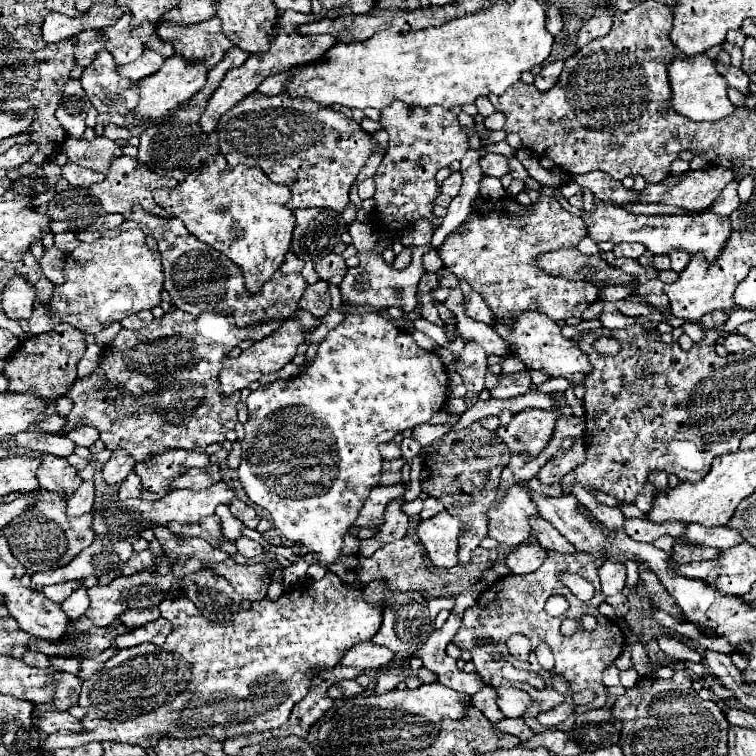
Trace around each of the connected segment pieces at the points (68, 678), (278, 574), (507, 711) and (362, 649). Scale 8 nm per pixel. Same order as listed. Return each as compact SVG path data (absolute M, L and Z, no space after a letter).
M64 673L64 677L56 677L56 699L54 707L60 711L68 711L78 703L82 681L76 675Z
M272 569L272 577L274 577L274 581L272 581L266 597L272 599L272 601L276 601L284 593L284 589L282 589L282 569Z
M498 687L494 691L498 695L496 703L506 717L522 717L526 707L530 705L530 695L516 687Z
M366 641L366 643L358 643L356 647L352 647L352 651L348 651L348 655L344 655L340 665L372 669L372 667L390 663L394 657L396 655L388 647L380 647L372 641Z

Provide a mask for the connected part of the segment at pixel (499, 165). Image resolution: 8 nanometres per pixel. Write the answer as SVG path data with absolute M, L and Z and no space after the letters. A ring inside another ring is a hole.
M498 155L498 157L482 157L480 159L480 165L482 165L482 171L484 175L492 175L492 177L504 177L506 173L510 173L510 167L508 167L508 159L504 155Z

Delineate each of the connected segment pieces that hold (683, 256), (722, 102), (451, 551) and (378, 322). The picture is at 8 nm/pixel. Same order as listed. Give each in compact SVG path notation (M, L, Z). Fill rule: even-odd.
M674 249L674 251L670 251L670 261L672 261L672 269L676 271L676 273L680 273L686 265L688 265L688 261L690 261L690 257L688 257L688 253L684 251L684 249Z
M694 55L686 59L672 61L668 65L668 77L672 83L672 107L680 115L686 115L692 121L718 121L736 111L736 107L730 103L726 89L726 79L718 73L716 61L708 55Z
M442 511L426 521L420 521L416 527L416 535L428 551L430 561L436 567L456 567L458 565L458 535L460 535L460 519Z
M376 313L346 315L346 319L326 335L326 339L320 343L320 349L318 349L314 361L308 367L304 367L300 375L284 379L284 381L274 381L274 383L262 385L260 389L250 393L250 397L246 401L248 421L244 423L246 437L242 441L242 463L238 467L240 483L246 491L246 495L250 497L250 501L270 513L272 523L282 533L282 537L286 537L292 543L306 545L310 553L318 555L318 563L322 567L328 567L328 565L332 565L340 559L344 535L350 531L352 523L358 519L360 509L364 505L364 499L368 499L370 491L380 483L384 469L382 469L382 457L380 457L378 445L384 443L384 441L392 441L394 435L398 435L406 429L414 429L416 425L428 423L428 419L436 411L442 409L446 397L448 397L448 375L446 375L444 365L442 365L442 361L436 353L420 349L410 333L404 333L400 327L396 327L396 323L384 319L382 315L376 315Z

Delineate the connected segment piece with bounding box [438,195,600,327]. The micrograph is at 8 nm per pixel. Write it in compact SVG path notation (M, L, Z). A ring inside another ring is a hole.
M540 195L540 199L528 207L504 197L498 201L480 201L472 205L472 213L464 221L464 231L450 233L438 255L444 267L458 279L464 279L474 291L478 291L492 311L494 319L504 325L512 325L514 317L524 311L546 313L554 321L568 317L580 317L600 295L592 283L568 283L566 279L552 279L544 271L536 271L532 259L540 251L552 251L554 247L576 247L586 235L582 217L576 217L562 209L554 197Z

